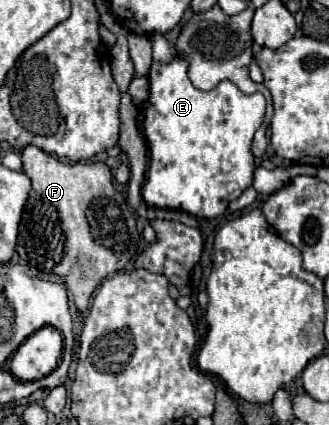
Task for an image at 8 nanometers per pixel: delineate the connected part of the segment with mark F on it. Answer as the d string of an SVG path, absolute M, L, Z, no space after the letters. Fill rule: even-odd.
M28 145L21 151L21 160L24 173L32 181L32 191L30 191L28 203L24 207L16 253L28 267L32 267L40 273L54 273L54 275L62 277L66 287L70 287L70 293L74 297L78 311L84 313L88 309L90 297L92 297L94 289L100 285L100 281L104 277L108 277L110 273L124 269L124 265L134 255L138 255L140 233L136 229L136 219L130 213L128 205L126 205L126 215L124 215L126 199L114 187L112 173L104 163L64 165L34 145Z

